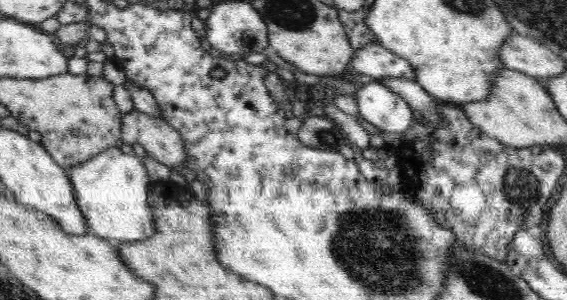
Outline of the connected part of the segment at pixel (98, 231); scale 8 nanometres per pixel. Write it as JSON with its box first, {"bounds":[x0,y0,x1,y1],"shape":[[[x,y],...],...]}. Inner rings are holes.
{"bounds":[67,146,157,248],"shape":[[[113,146],[67,171],[77,206],[87,220],[90,233],[113,242],[116,248],[124,242],[144,241],[155,235],[157,224],[147,206],[147,193],[152,182],[141,162],[140,151],[124,153],[119,146]]]}

